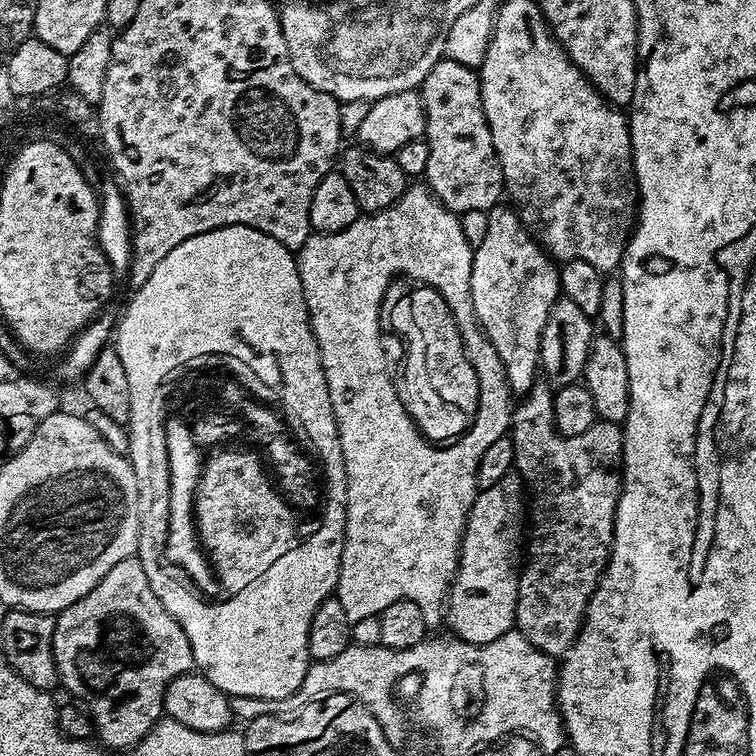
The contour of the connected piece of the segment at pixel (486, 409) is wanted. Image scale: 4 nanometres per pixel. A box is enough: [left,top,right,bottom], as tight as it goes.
[296,186,510,626]

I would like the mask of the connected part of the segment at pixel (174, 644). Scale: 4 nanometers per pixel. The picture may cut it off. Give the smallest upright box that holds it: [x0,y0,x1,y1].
[52,555,196,750]

